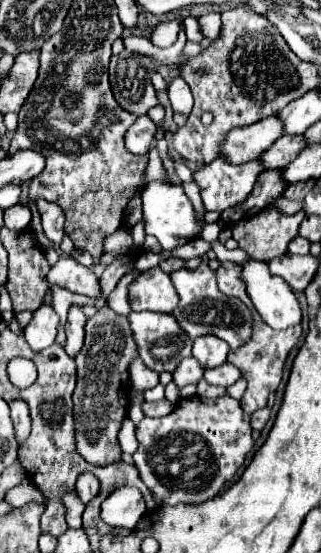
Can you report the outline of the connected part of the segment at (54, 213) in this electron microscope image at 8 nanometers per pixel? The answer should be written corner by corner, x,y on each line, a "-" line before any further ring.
35,200
37,204
37,210
41,214
41,224
43,224
43,232
45,236
53,242
53,244
59,244
65,230
63,230
63,222
65,222
65,216
63,216
63,210
53,204
53,202
47,202
47,200

